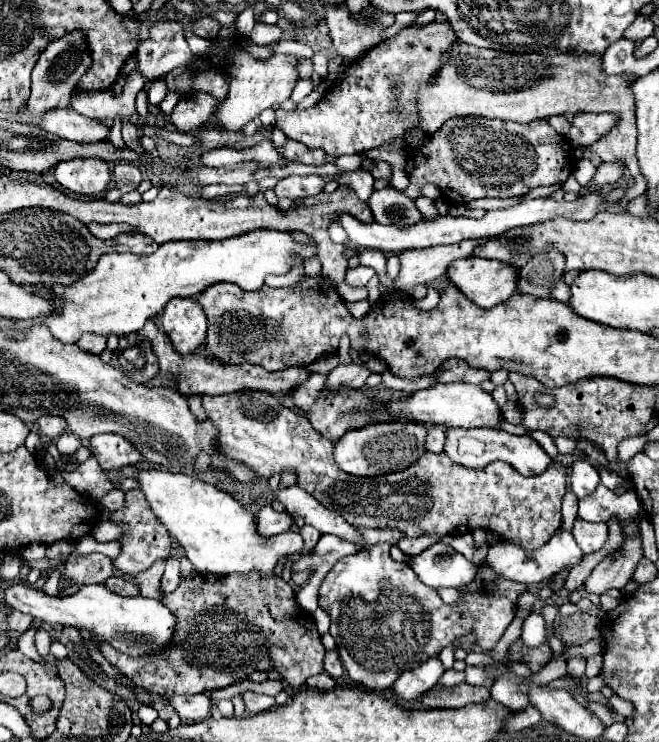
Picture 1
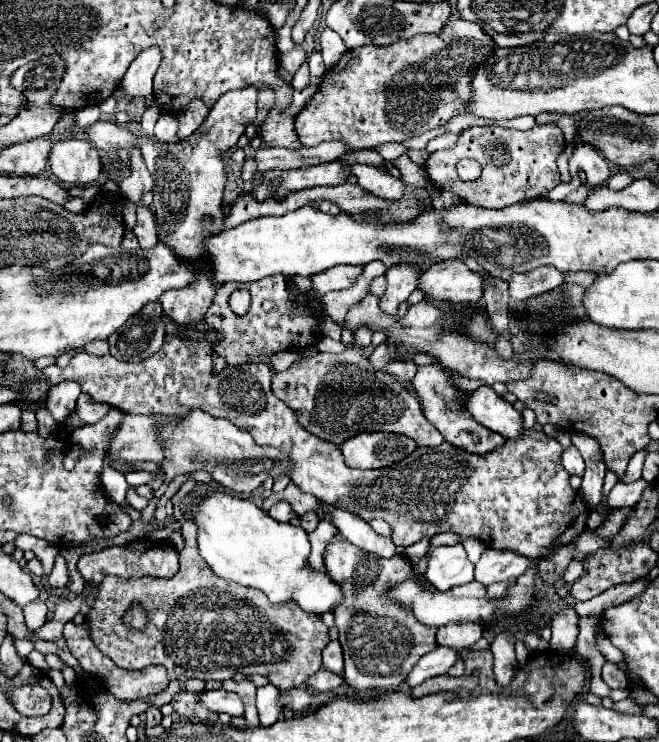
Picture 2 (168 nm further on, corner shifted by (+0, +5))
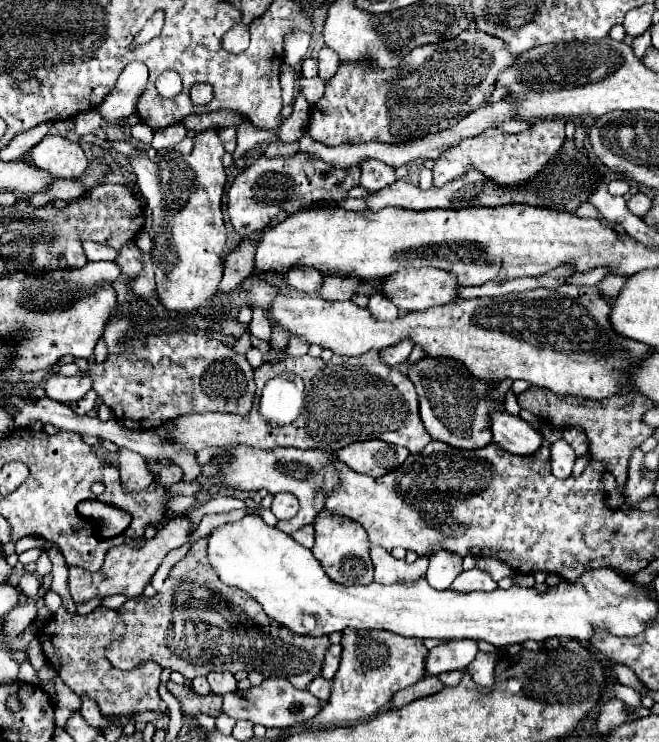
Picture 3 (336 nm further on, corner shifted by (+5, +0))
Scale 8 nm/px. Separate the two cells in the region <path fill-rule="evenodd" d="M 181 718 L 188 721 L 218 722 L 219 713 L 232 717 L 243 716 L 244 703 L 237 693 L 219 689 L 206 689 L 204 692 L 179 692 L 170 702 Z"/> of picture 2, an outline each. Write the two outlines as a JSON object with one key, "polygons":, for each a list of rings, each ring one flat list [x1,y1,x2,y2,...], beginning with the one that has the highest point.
{"polygons":[[[206,689,200,695,202,705,215,714,227,713,232,717,243,716,244,703,237,693,219,689]],[[179,692,170,702,171,706,181,718,188,721,205,722,209,720,210,723,218,722,218,714,209,711,205,705,202,705,201,694,202,692]]]}

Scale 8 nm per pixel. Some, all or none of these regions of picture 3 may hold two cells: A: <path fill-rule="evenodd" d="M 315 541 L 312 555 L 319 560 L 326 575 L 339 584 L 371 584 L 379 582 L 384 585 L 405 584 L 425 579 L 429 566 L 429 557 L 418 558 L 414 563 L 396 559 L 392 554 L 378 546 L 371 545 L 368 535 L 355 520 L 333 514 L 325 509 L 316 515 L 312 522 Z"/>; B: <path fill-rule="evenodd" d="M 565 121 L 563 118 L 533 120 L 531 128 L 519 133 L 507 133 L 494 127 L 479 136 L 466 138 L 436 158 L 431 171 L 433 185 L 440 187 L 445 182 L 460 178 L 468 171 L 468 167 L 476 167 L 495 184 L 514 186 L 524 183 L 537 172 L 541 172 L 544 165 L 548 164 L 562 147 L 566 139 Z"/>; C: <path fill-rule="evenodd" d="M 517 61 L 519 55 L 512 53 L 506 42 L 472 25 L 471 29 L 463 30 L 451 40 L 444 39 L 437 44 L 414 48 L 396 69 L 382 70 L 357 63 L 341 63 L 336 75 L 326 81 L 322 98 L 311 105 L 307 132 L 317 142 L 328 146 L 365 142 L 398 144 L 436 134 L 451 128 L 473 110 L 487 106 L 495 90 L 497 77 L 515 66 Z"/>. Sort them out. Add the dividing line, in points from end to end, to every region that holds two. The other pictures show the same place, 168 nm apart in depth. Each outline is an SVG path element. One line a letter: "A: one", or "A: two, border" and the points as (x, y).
A: two, border (371, 545), (369, 557), (372, 564), (373, 580)
B: one
C: one

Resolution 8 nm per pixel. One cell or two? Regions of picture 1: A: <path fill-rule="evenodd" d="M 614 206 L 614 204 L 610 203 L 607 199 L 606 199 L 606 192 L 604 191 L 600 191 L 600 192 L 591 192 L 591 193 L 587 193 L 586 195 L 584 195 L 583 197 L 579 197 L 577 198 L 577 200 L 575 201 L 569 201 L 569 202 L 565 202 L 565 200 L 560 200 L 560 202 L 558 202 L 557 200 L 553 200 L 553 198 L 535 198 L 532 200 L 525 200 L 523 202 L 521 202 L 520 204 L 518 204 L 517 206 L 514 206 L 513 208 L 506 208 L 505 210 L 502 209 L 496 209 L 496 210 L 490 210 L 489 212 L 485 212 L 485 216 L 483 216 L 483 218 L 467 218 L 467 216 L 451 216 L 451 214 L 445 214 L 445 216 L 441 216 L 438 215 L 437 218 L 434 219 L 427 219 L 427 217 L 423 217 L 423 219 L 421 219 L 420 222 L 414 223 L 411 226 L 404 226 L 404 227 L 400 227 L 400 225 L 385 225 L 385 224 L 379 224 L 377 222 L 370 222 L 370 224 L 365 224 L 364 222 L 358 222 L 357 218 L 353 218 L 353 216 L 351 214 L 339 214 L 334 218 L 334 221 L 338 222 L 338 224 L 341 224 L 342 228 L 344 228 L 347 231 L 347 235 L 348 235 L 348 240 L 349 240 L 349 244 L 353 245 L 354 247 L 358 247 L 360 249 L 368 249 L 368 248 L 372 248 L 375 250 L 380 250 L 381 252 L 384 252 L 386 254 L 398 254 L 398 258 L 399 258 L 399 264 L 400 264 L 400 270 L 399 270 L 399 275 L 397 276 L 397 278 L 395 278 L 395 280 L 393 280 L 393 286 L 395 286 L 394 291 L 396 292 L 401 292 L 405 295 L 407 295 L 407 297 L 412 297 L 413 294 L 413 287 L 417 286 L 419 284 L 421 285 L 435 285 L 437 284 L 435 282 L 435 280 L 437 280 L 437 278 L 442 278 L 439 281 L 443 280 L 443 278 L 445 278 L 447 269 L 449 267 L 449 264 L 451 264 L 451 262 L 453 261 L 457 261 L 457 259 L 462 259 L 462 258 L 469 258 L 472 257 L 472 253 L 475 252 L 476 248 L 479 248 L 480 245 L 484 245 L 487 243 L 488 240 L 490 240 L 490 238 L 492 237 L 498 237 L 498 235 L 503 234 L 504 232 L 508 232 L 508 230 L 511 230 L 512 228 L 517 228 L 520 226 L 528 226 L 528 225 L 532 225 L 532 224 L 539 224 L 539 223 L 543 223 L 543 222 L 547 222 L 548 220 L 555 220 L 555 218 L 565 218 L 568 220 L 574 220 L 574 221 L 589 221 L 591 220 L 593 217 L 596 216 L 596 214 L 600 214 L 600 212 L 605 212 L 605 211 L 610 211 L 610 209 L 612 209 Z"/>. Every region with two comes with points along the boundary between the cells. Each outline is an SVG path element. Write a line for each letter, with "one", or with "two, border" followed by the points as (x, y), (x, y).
A: two, border (490, 237), (483, 236), (463, 239), (450, 244), (402, 249), (397, 253)

